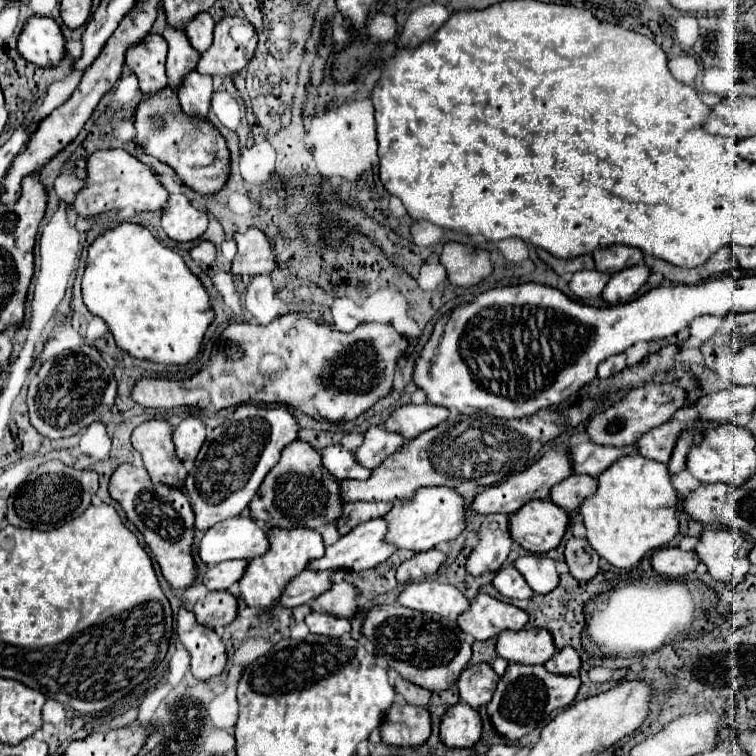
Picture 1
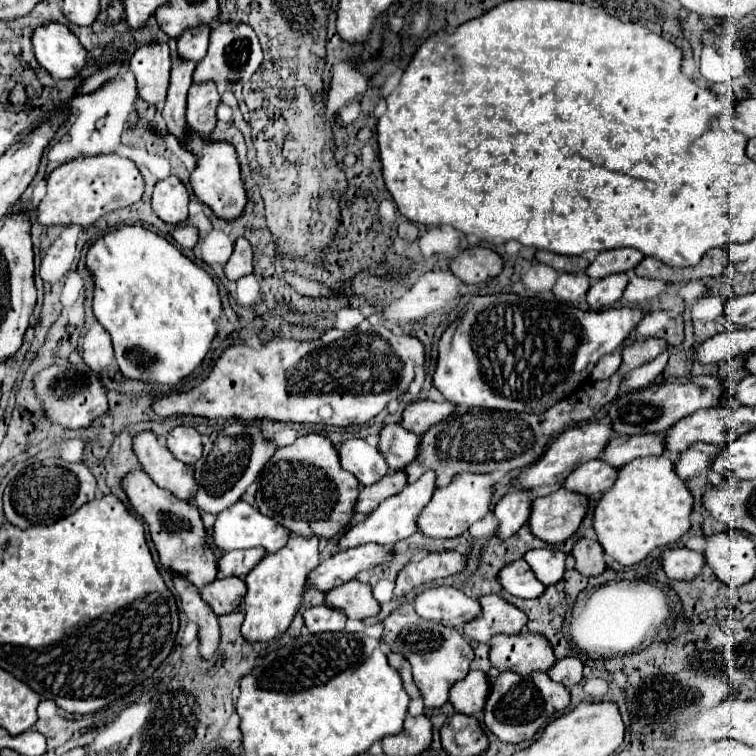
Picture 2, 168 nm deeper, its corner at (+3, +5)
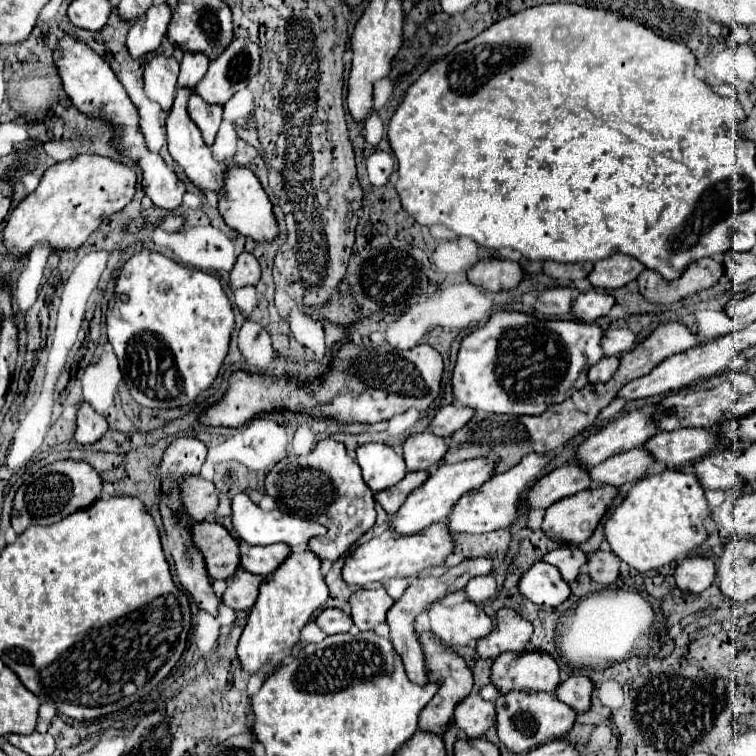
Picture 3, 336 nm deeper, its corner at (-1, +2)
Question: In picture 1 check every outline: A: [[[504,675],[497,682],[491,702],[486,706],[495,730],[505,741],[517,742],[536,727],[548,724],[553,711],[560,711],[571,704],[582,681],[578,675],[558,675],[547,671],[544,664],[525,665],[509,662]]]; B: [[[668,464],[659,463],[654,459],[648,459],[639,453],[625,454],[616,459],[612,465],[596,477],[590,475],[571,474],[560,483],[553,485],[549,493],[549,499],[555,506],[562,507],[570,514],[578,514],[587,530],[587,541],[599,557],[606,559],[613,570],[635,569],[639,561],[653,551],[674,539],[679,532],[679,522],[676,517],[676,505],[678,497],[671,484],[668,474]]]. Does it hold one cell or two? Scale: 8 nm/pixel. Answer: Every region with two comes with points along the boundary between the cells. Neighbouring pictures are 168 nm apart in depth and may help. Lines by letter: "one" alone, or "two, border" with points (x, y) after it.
A: one
B: two, border (596, 477), (595, 490), (578, 505), (575, 512)

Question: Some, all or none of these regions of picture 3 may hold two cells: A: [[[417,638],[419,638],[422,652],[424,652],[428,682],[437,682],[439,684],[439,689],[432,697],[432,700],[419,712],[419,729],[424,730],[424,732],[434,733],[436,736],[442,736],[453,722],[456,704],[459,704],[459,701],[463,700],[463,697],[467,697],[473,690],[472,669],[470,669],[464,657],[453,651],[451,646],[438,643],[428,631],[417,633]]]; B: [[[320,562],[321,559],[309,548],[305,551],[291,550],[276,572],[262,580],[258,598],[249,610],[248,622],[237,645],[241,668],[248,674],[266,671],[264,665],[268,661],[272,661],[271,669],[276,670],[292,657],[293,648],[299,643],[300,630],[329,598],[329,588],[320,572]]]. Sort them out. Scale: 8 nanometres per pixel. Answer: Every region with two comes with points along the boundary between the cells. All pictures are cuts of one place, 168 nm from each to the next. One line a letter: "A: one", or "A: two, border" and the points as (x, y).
A: one
B: one

